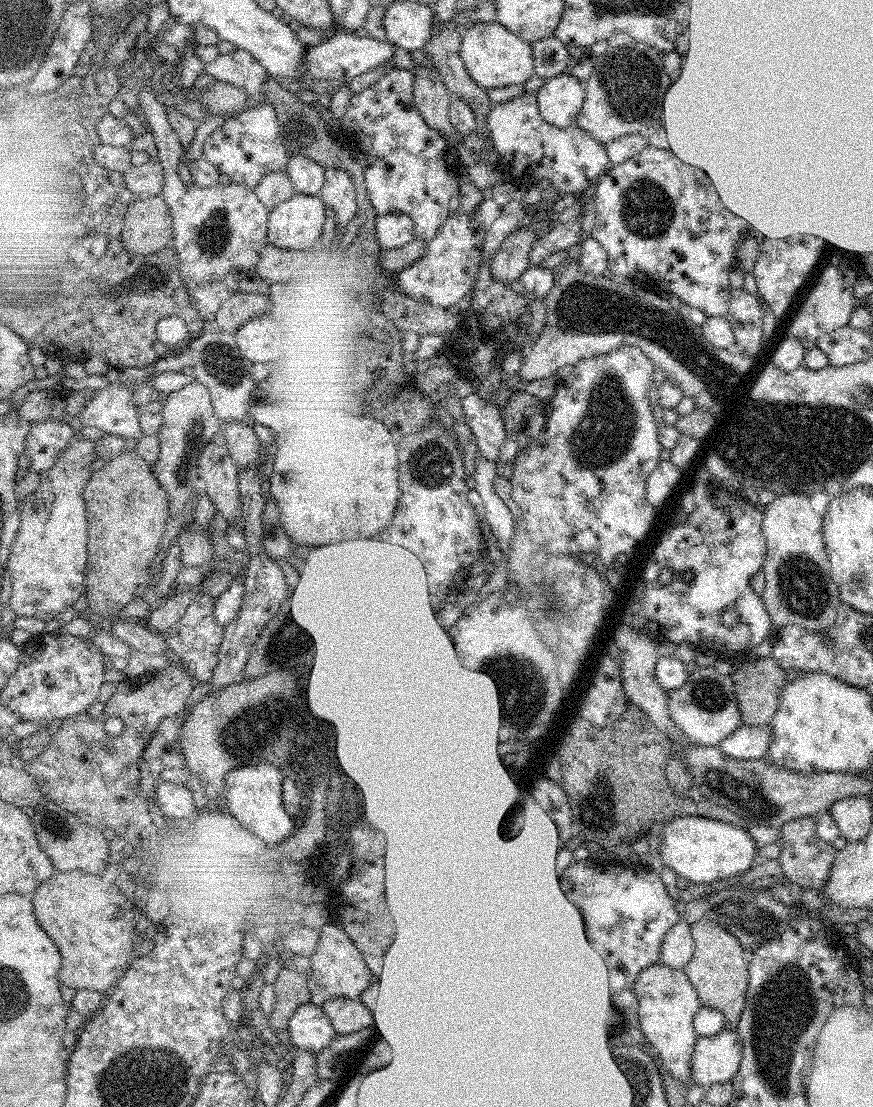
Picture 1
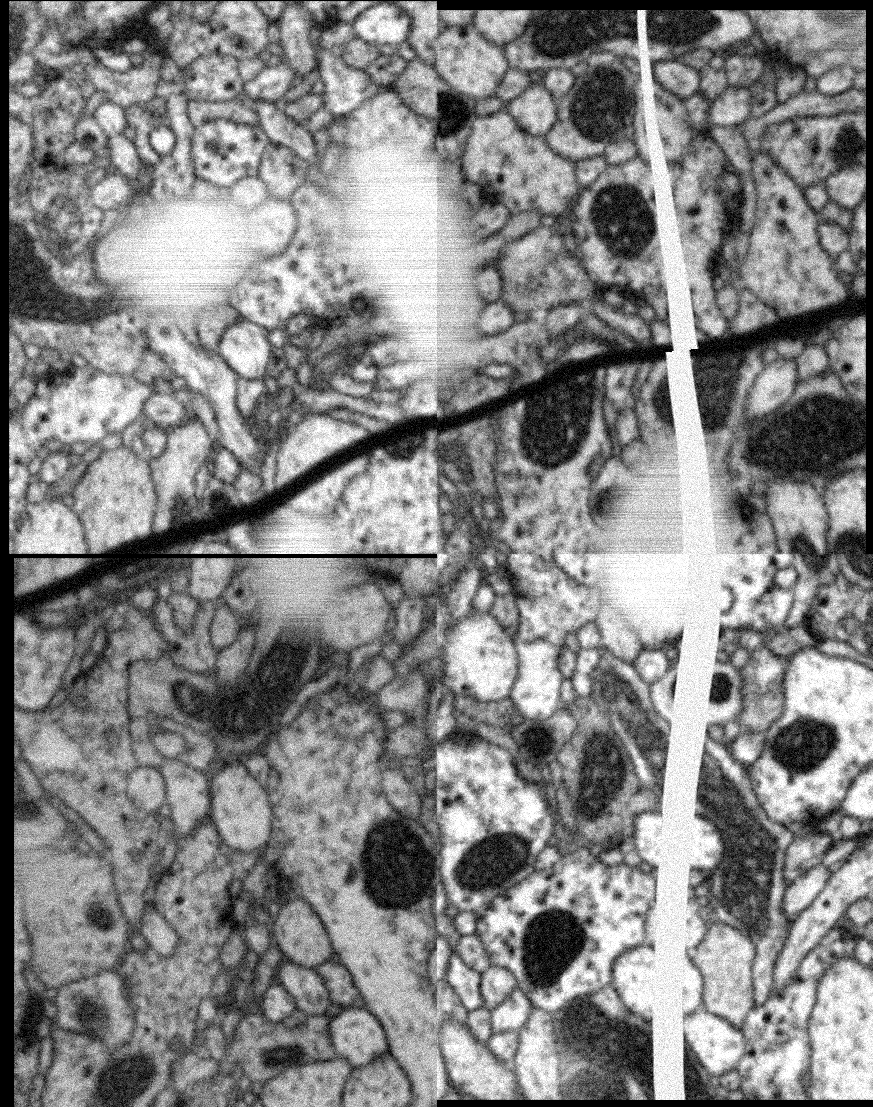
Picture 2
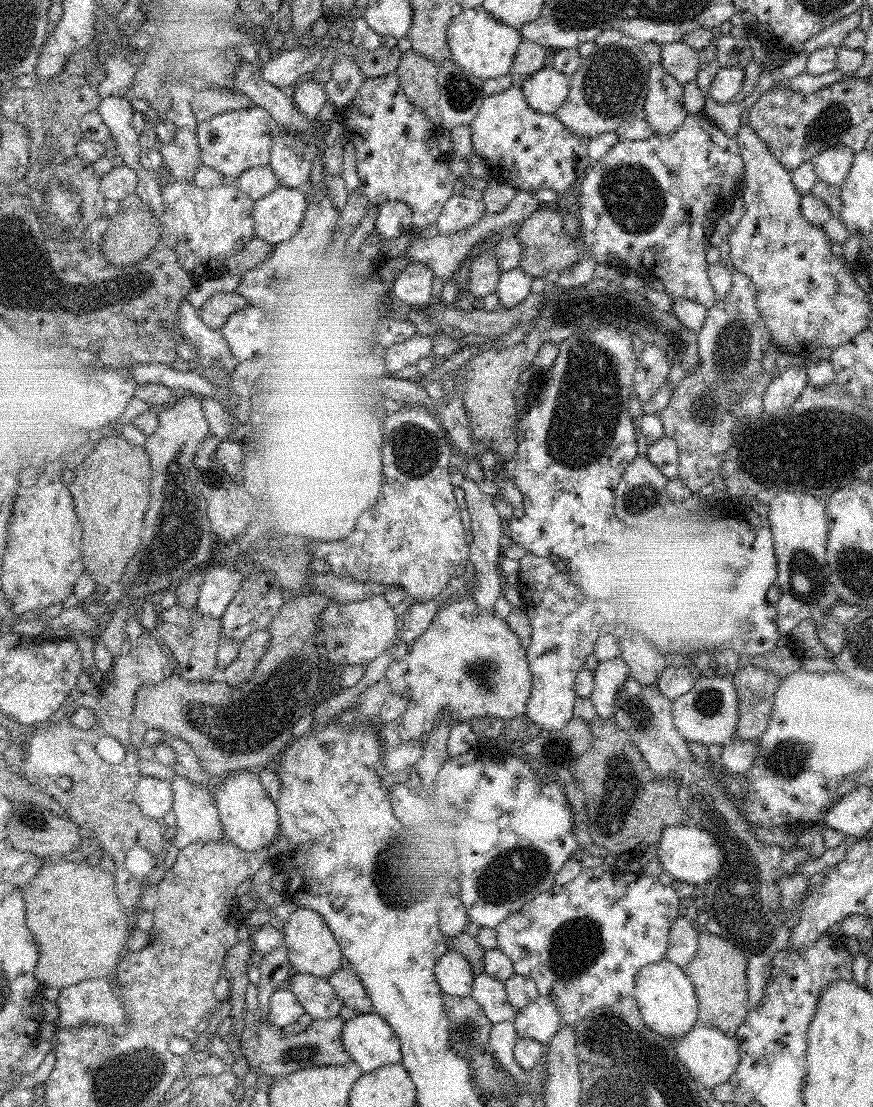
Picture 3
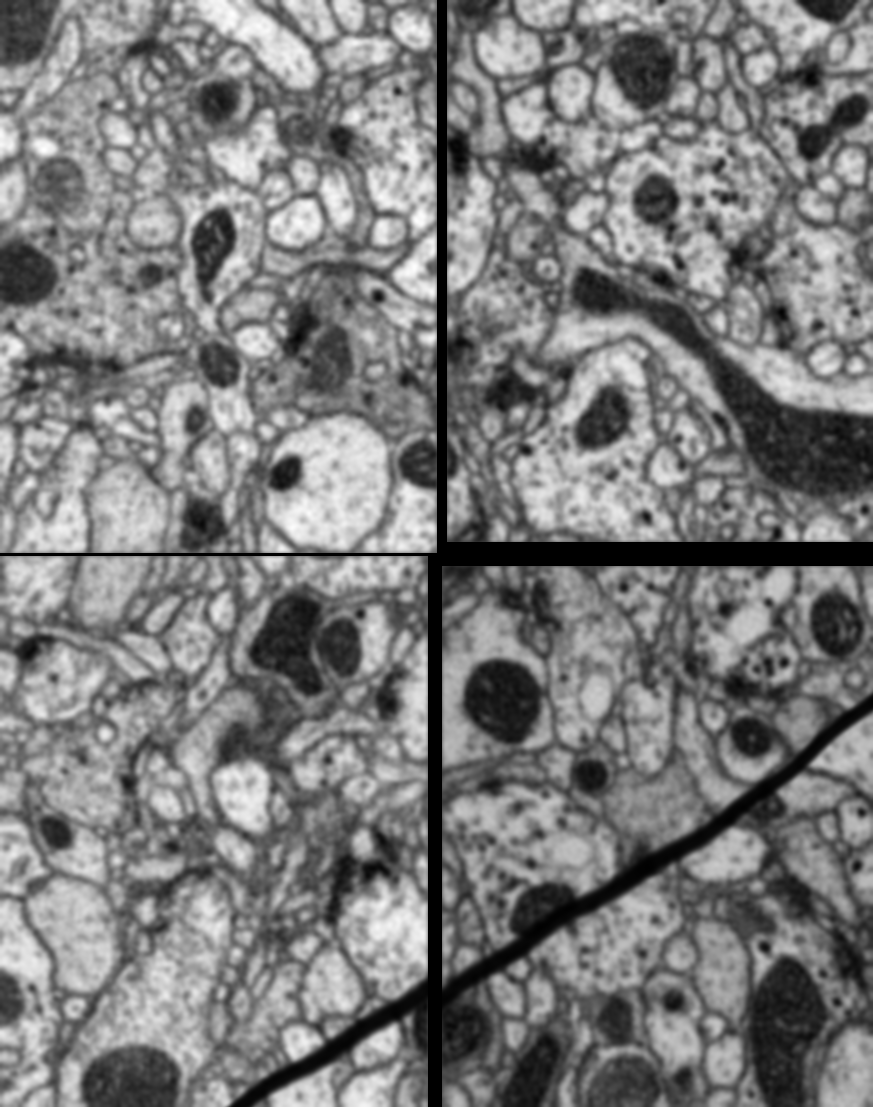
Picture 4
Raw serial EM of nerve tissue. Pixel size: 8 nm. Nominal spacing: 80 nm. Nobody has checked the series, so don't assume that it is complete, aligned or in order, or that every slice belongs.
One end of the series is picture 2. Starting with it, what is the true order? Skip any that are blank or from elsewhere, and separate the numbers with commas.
2, 3, 1, 4

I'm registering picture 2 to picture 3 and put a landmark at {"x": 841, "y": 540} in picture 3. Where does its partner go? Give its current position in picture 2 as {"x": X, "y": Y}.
{"x": 847, "y": 537}

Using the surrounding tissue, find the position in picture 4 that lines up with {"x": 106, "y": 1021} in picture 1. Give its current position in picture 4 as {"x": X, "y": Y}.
{"x": 93, "y": 1024}

